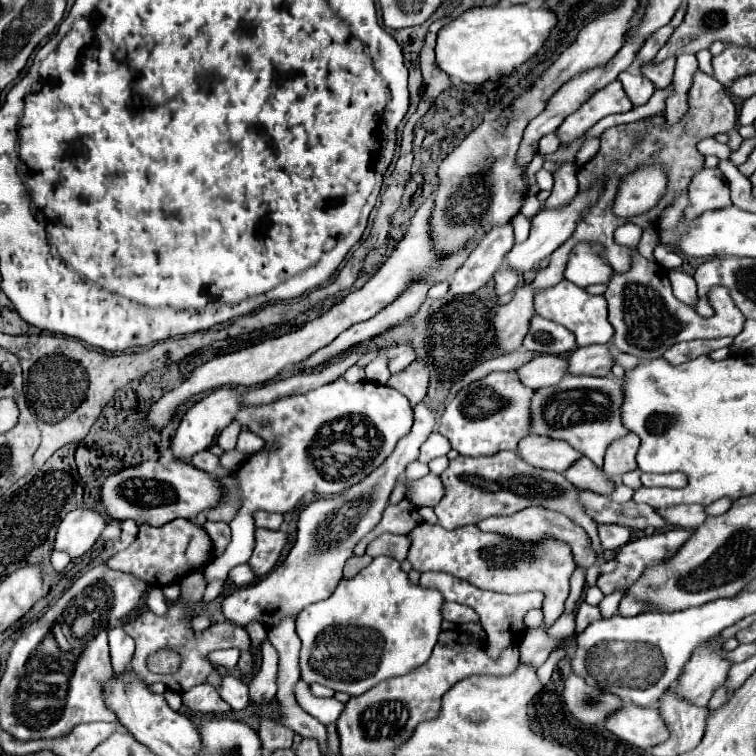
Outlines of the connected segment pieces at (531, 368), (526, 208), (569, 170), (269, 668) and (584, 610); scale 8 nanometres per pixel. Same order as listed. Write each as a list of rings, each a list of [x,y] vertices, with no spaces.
[[[539,355],[521,369],[517,369],[517,375],[523,385],[531,389],[541,389],[549,385],[557,385],[565,375],[567,359],[559,355]]]
[[[535,195],[525,197],[525,205],[523,205],[521,213],[523,213],[527,219],[531,219],[533,215],[537,215],[537,211],[539,211],[539,209],[541,209],[541,203],[537,201],[537,197],[535,197]]]
[[[561,163],[553,175],[555,175],[555,187],[551,191],[551,197],[543,203],[543,209],[565,207],[565,203],[569,203],[573,195],[577,195],[577,177],[573,163]]]
[[[265,641],[261,645],[263,651],[263,665],[261,669],[253,675],[253,679],[249,681],[249,705],[263,705],[269,703],[275,697],[277,685],[275,685],[275,677],[277,677],[277,663],[279,663],[279,655],[275,651],[275,647]]]
[[[581,603],[579,611],[577,611],[577,629],[575,629],[575,635],[579,635],[579,631],[585,631],[585,627],[593,621],[601,619],[601,613],[599,613],[599,607],[591,607],[587,603]]]

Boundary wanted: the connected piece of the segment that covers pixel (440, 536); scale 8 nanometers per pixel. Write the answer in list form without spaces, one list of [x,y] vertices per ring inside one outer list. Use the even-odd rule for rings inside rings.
[[[421,523],[409,533],[409,537],[411,549],[407,559],[419,573],[443,571],[469,581],[479,589],[489,589],[497,593],[511,595],[511,593],[541,591],[545,595],[543,625],[527,631],[519,643],[521,663],[529,663],[529,667],[541,667],[551,655],[551,651],[561,645],[561,641],[551,637],[547,629],[565,611],[565,599],[569,597],[569,579],[575,571],[575,559],[569,551],[569,545],[553,537],[547,537],[541,543],[521,543],[517,539],[503,537],[499,533],[485,533],[477,525],[465,525],[447,531],[441,525]]]

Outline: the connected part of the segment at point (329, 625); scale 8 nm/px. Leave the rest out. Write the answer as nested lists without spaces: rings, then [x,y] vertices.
[[[375,557],[371,565],[361,569],[353,579],[341,579],[331,597],[317,601],[299,613],[297,633],[303,641],[299,663],[303,681],[309,685],[321,683],[349,695],[361,695],[385,679],[405,675],[429,659],[441,633],[441,605],[443,595],[433,589],[411,585],[407,573],[399,567],[399,561],[393,557]]]

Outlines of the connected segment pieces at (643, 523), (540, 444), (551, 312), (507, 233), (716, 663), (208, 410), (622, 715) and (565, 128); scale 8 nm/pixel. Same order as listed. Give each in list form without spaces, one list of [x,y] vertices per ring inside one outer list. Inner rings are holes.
[[[581,491],[579,501],[597,523],[617,523],[629,529],[639,529],[639,531],[643,531],[649,525],[655,527],[657,531],[667,527],[665,519],[661,521],[655,509],[649,505],[637,505],[633,501],[613,503],[609,497],[591,493],[591,491]]]
[[[529,435],[521,439],[517,453],[523,461],[533,463],[533,467],[551,469],[559,473],[567,471],[577,459],[583,457],[579,455],[577,449],[569,447],[569,443],[561,443],[557,439],[539,437],[539,435]]]
[[[563,279],[561,283],[557,283],[553,287],[535,291],[535,313],[549,319],[549,321],[555,321],[555,323],[567,327],[575,335],[579,347],[595,345],[595,343],[609,343],[613,337],[613,327],[607,321],[605,297],[603,295],[591,295],[567,279]],[[579,339],[583,339],[583,341],[579,341]]]
[[[513,225],[491,229],[483,241],[469,253],[467,261],[455,271],[449,299],[481,289],[501,267],[505,253],[513,247]]]
[[[705,645],[697,647],[691,655],[683,675],[679,677],[675,691],[681,699],[707,707],[713,691],[717,687],[725,687],[727,671],[731,663],[723,659],[723,649],[705,649]]]
[[[217,389],[211,395],[207,395],[205,399],[201,399],[199,403],[195,403],[181,419],[181,425],[177,429],[177,435],[171,441],[171,451],[175,455],[175,459],[183,461],[183,463],[191,463],[191,457],[199,451],[209,449],[211,445],[215,445],[217,435],[235,419],[235,413],[241,409],[241,393],[235,389]]]
[[[625,705],[617,713],[613,713],[605,721],[605,727],[617,737],[641,749],[651,749],[657,743],[669,739],[669,729],[665,727],[665,721],[661,719],[659,711],[637,705]]]
[[[613,81],[601,91],[597,91],[587,103],[583,103],[579,111],[569,115],[557,129],[557,135],[561,143],[571,143],[577,137],[581,137],[585,131],[589,131],[599,119],[613,115],[613,113],[625,113],[631,109],[633,105],[627,99],[621,83]]]

